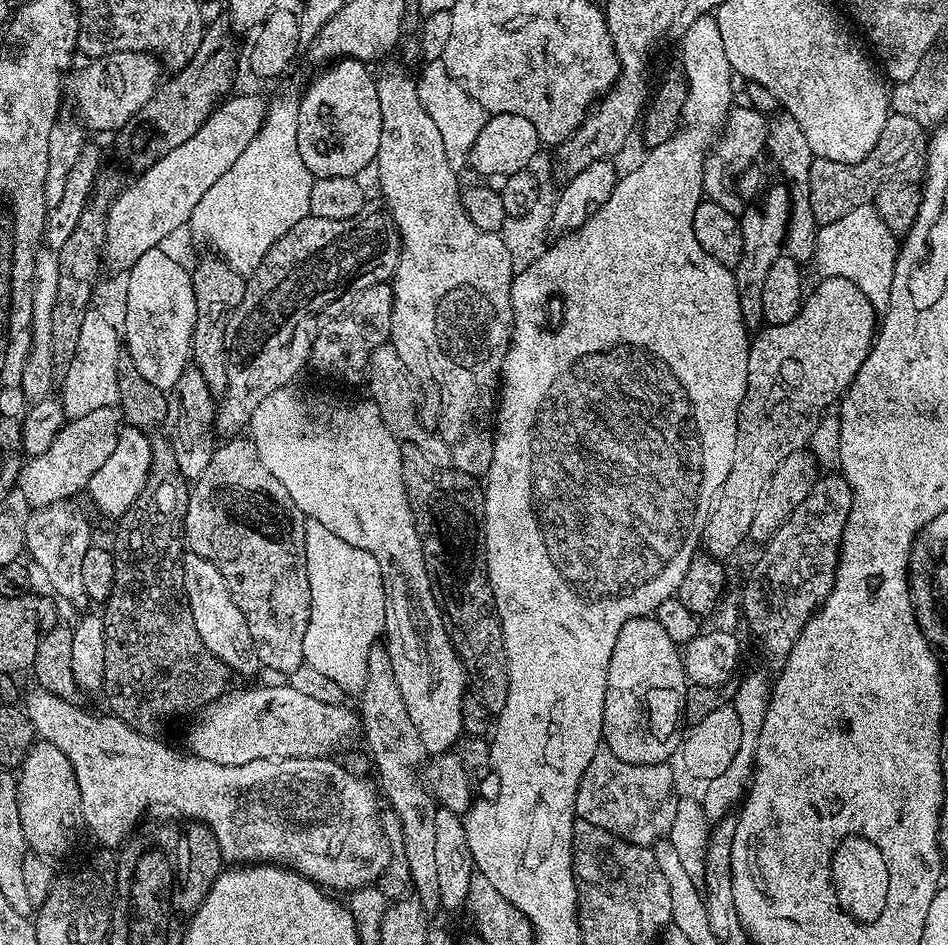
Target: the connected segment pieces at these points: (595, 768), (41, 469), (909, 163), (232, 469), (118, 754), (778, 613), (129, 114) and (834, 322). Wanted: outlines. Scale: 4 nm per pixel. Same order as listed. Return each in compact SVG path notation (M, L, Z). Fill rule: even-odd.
M607 746L590 758L576 795L576 814L583 823L613 832L631 844L655 845L674 826L678 803L671 763L624 764Z
M116 406L69 419L58 438L54 438L50 450L23 461L18 492L24 495L26 503L32 504L28 506L33 509L50 508L68 502L71 496L76 496L79 492L83 493L90 478L94 478L94 474L98 474L98 469L105 464L106 458L114 454L121 427L121 411Z
M892 112L886 126L882 126L882 138L878 138L878 146L866 154L864 160L857 164L846 162L830 162L819 158L813 159L810 166L810 210L814 210L817 225L829 224L842 214L850 214L858 206L869 203L868 188L876 190L885 183L884 176L888 176L895 166L900 171L901 179L909 179L910 175L921 175L924 162L928 159L928 138L926 129L906 114Z
M228 438L217 447L216 452L210 458L210 466L201 474L199 480L191 485L188 494L188 509L184 515L184 539L187 547L194 554L214 562L218 570L226 578L232 595L236 597L236 605L242 610L246 622L250 626L250 634L254 638L256 653L261 665L272 672L296 672L305 667L304 663L304 639L306 638L306 626L310 622L310 578L306 574L306 534L304 533L305 514L298 510L294 498L286 494L286 486L266 470L262 458L258 458L258 450L248 438Z
M39 686L33 687L33 689L33 692L29 696L27 693L22 700L27 716L36 730L37 737L41 741L58 746L58 750L62 750L62 754L66 754L66 758L70 758L70 766L74 766L74 778L78 782L80 816L82 817L83 827L85 824L106 847L113 848L113 850L119 849L124 841L128 839L133 829L145 819L143 816L151 808L161 808L162 811L169 812L172 815L169 817L180 818L176 816L185 816L186 819L192 820L191 822L195 822L196 824L207 824L208 829L214 834L214 838L218 842L221 857L225 861L232 860L228 862L236 866L279 864L300 873L301 876L308 877L309 880L315 880L317 884L327 886L329 889L348 888L347 890L354 890L358 888L362 885L364 864L368 864L368 872L372 872L374 882L381 879L384 859L390 856L390 852L386 847L384 830L380 827L382 807L380 808L379 802L376 801L377 789L375 787L372 789L362 777L355 776L352 772L347 772L342 765L335 764L335 759L321 758L319 756L303 756L297 760L255 760L254 762L246 762L246 766L218 766L218 762L206 762L202 758L185 754L183 751L181 751L182 753L175 752L174 749L167 748L160 741L154 740L156 738L153 735L134 730L126 722L119 720L117 716L108 714L105 715L105 720L99 720L98 717L91 716L88 712L83 712L79 708L81 706L79 703L58 698L46 691L45 688Z
M821 475L810 494L806 494L806 502L802 502L802 506L798 506L794 514L790 514L790 518L786 518L783 526L763 545L764 553L757 558L756 565L744 584L744 616L748 619L749 630L764 647L769 669L779 670L784 667L804 624L828 597L828 591L832 589L836 577L836 564L840 561L840 543L851 509L852 488L844 481L843 475Z
M114 52L93 59L85 68L78 68L70 76L72 100L80 111L79 119L96 132L112 132L115 128L124 127L127 129L135 121L138 110L150 102L162 83L161 61L151 52Z
M823 277L816 289L807 293L798 318L789 324L769 324L761 327L751 337L748 345L748 381L746 394L736 423L736 445L734 462L730 462L730 474L720 488L720 494L712 505L712 513L704 527L702 548L707 555L727 561L727 556L736 552L736 547L750 537L750 526L754 522L754 510L768 488L770 478L778 466L790 454L808 448L808 439L814 434L814 426L848 391L862 362L872 349L878 331L878 313L870 306L866 294L846 278Z

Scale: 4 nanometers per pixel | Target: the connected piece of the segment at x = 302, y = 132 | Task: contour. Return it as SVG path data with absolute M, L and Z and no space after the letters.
M340 58L329 63L328 68L299 97L298 154L312 171L313 177L361 175L364 167L371 165L378 154L378 142L382 138L382 106L378 102L377 77L363 60Z

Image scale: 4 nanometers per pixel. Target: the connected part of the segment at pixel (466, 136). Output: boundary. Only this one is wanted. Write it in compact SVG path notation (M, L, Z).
M443 59L429 60L423 65L420 76L416 80L418 98L422 106L426 106L426 114L434 118L434 123L438 126L438 134L442 134L442 146L446 150L446 162L457 170L469 167L468 155L472 153L474 142L478 142L478 134L482 134L482 126L486 119L484 107L466 90L461 84L456 83L456 79L446 70Z

